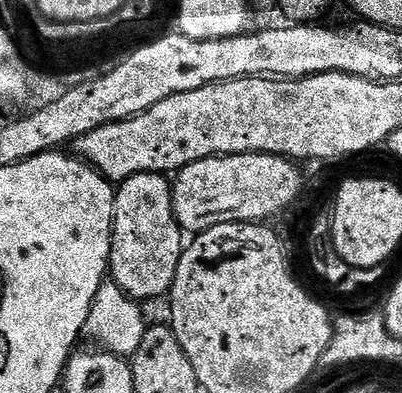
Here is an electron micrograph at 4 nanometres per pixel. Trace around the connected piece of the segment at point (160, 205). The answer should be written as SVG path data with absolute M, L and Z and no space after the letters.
M139 173L119 182L116 189L116 210L112 212L112 250L108 263L111 280L122 287L126 296L141 303L147 303L151 297L160 297L163 293L165 296L172 288L185 248L186 234L176 221L172 206L172 181L162 173Z

